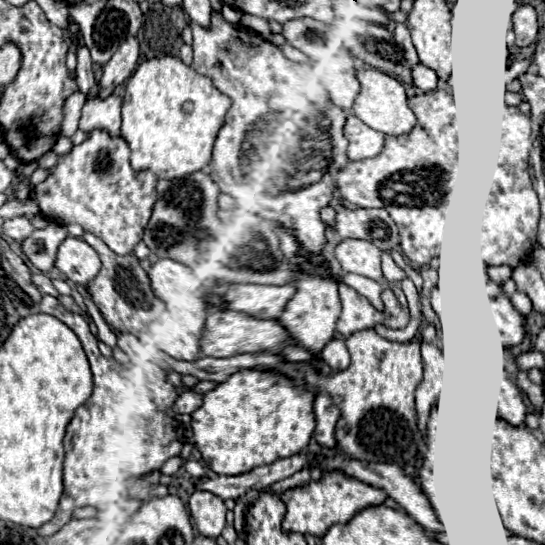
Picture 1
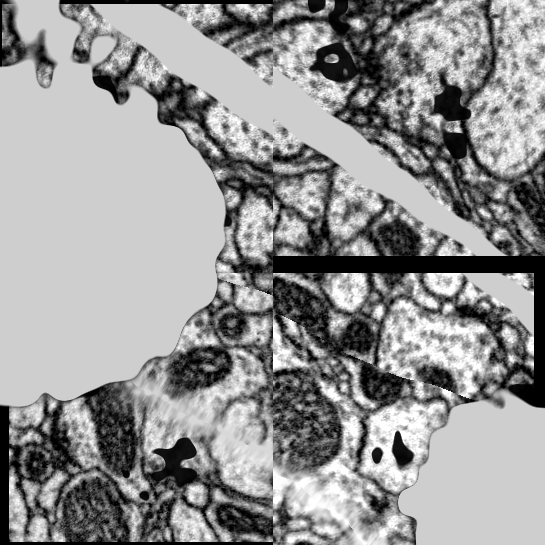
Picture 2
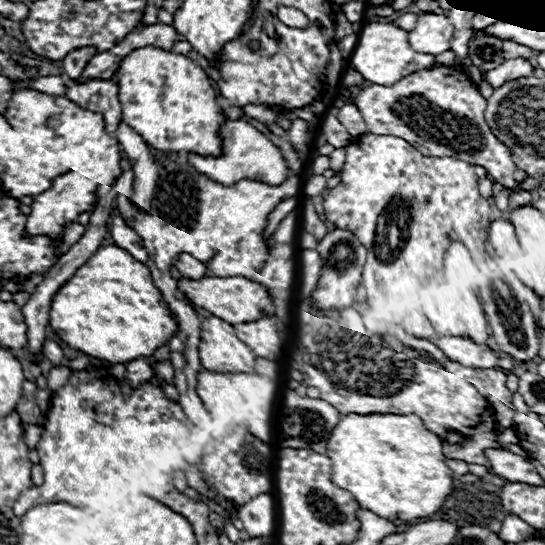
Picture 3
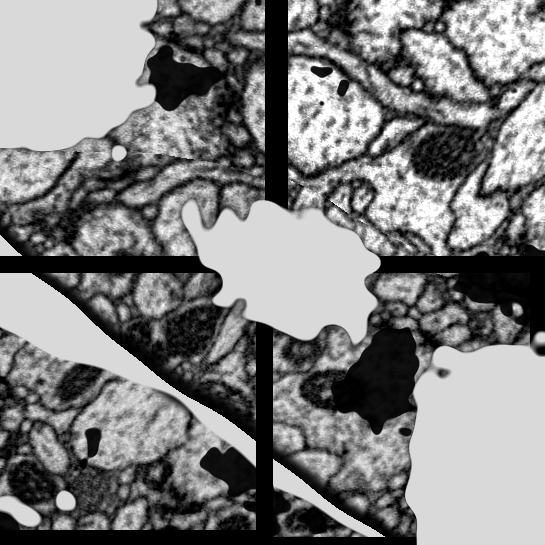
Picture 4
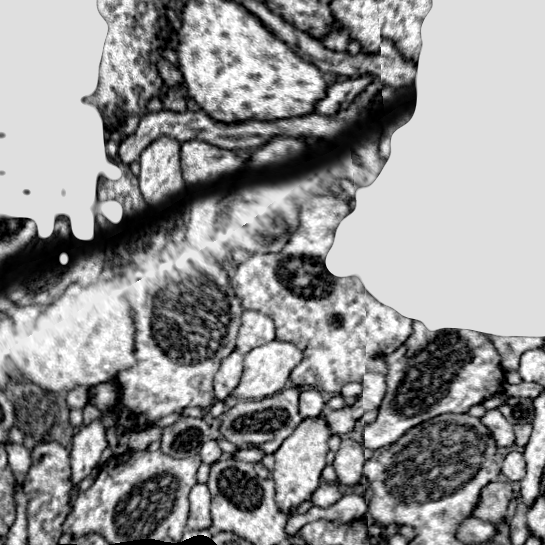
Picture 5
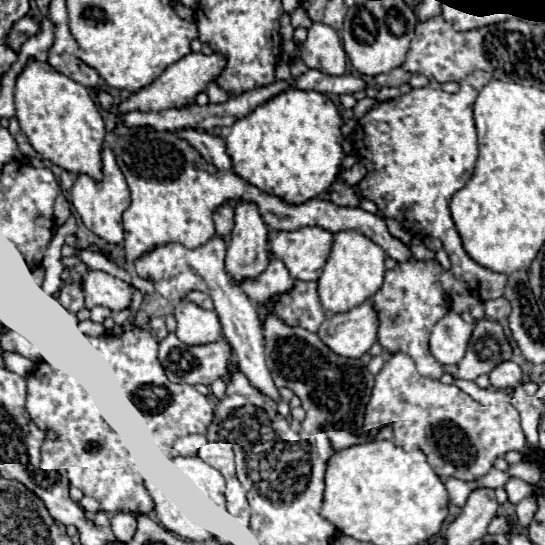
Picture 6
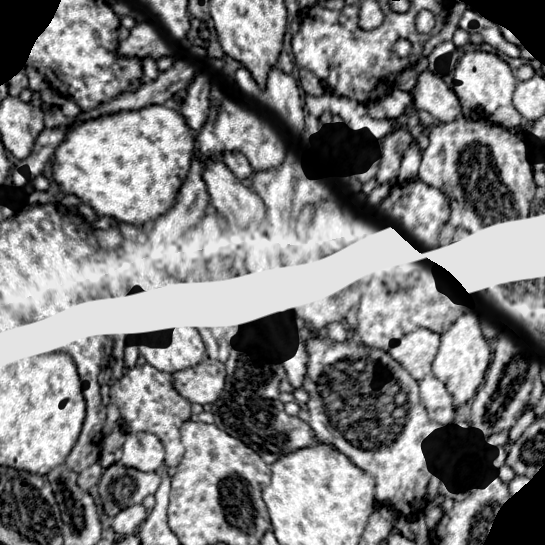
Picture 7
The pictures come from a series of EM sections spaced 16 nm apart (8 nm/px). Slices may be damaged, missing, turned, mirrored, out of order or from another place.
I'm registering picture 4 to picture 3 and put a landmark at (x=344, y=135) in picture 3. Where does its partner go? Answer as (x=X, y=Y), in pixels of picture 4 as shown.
(x=432, y=329)

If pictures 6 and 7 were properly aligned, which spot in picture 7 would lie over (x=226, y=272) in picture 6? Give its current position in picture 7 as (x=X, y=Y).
(x=268, y=213)

